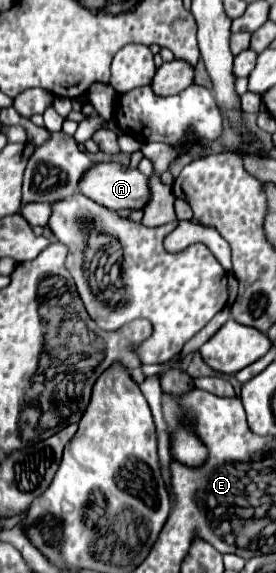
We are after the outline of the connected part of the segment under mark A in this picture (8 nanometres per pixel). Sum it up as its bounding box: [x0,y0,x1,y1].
[79,162,151,210]

